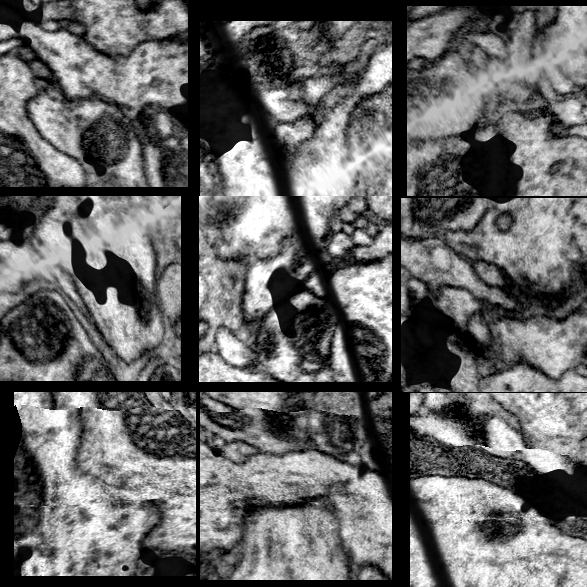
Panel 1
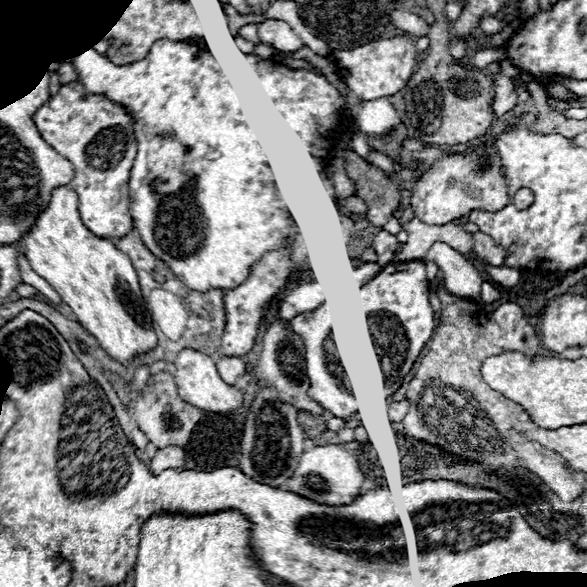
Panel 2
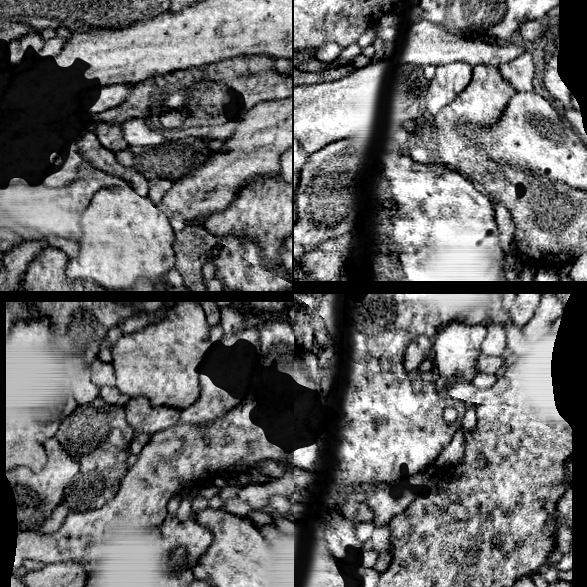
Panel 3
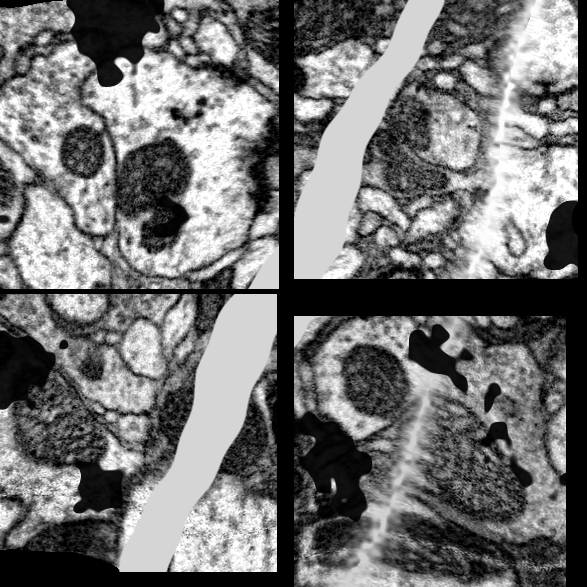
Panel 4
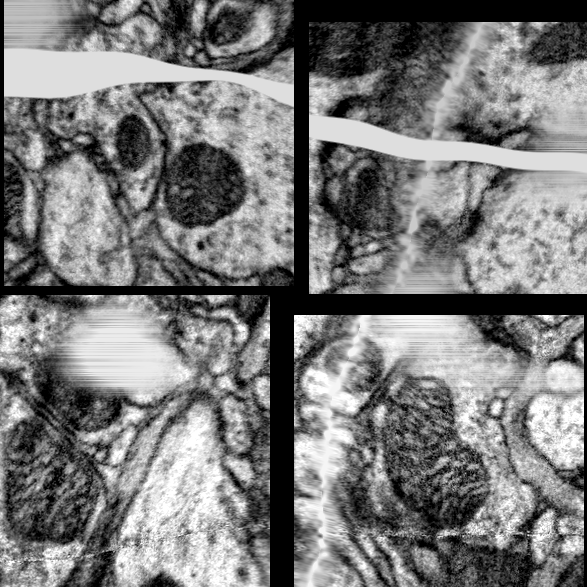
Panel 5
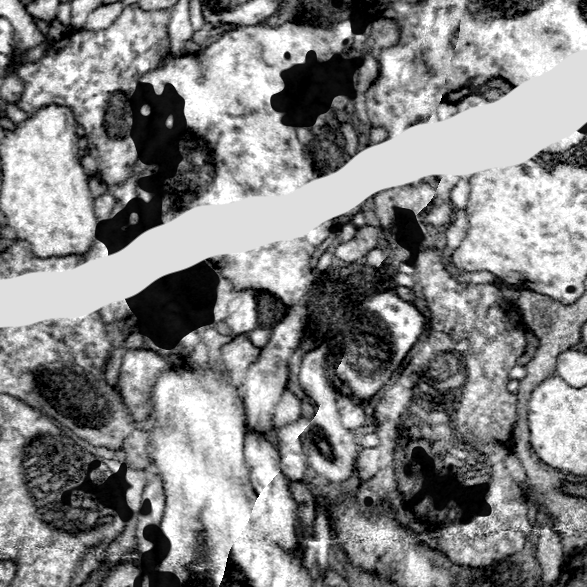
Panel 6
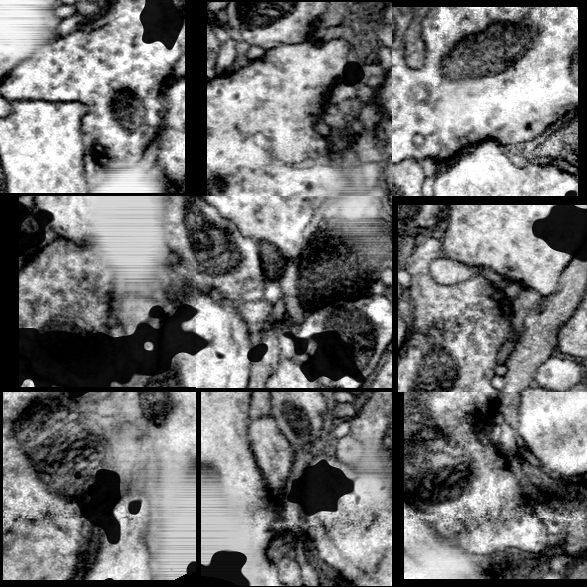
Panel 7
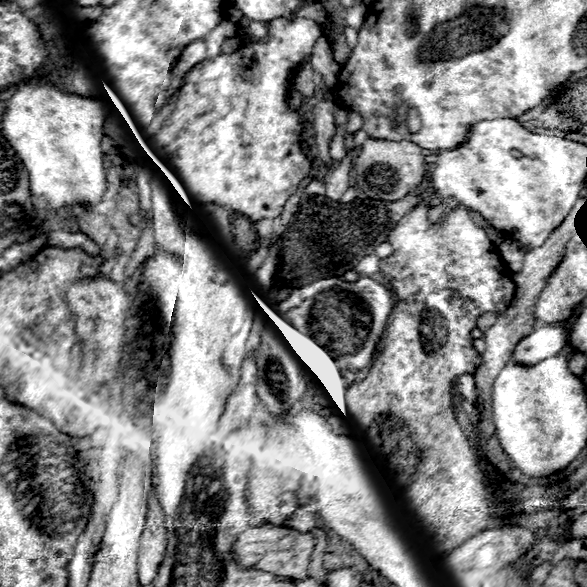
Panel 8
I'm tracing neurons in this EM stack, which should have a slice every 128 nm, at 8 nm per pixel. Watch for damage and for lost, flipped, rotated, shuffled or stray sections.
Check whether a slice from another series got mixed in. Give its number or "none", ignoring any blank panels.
3

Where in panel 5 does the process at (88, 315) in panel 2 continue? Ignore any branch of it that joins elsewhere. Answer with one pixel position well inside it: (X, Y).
(87, 242)

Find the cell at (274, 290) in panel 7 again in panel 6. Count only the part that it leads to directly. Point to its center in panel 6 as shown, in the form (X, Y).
(259, 337)

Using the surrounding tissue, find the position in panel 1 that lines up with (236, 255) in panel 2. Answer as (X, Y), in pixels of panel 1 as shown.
(281, 228)

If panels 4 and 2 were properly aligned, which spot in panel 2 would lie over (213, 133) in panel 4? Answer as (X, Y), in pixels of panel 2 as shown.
(245, 135)

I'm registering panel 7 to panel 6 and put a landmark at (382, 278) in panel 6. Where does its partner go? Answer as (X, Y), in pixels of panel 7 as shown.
(368, 276)

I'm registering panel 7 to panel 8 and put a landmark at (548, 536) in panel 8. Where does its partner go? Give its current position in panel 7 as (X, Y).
(572, 548)

